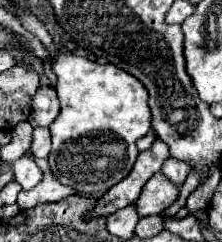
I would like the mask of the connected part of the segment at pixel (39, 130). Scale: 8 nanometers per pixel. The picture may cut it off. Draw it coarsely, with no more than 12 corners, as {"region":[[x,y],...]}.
{"region":[[47,127],[33,129],[31,153],[47,157],[51,135]]}

